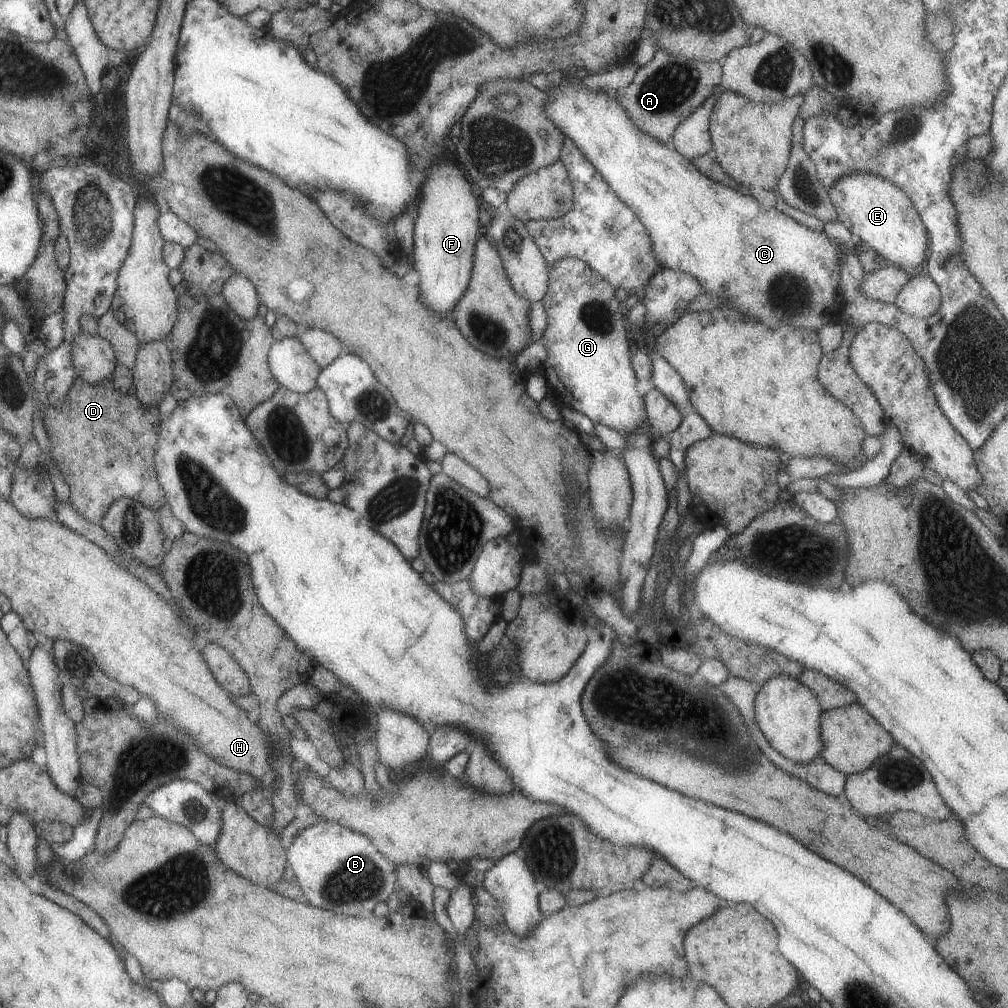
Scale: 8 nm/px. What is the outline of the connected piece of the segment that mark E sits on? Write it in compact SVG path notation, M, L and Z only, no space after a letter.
M857 172L857 174L843 176L835 184L831 184L827 194L839 222L849 230L849 233L855 235L867 247L871 248L873 252L877 252L877 256L881 258L883 264L897 266L897 268L905 270L905 268L919 266L927 256L925 251L927 247L925 226L921 223L919 214L913 208L911 200L895 184L873 174Z

